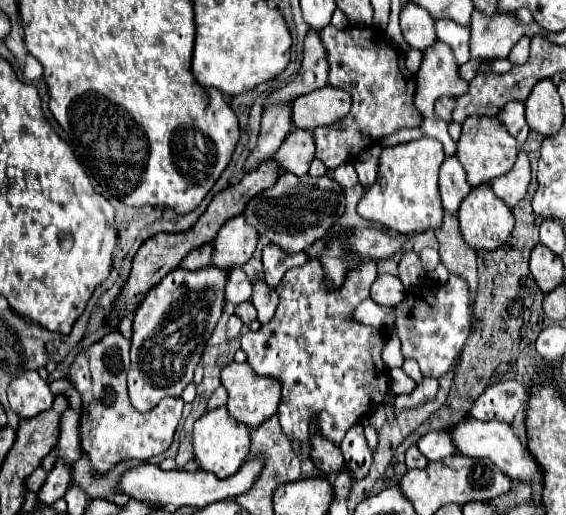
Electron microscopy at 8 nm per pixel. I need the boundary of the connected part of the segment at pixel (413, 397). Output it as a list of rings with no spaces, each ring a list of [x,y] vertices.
[[[423,375],[423,381],[415,387],[415,391],[413,391],[411,395],[407,395],[407,397],[397,395],[397,399],[395,399],[395,411],[397,411],[397,409],[403,409],[403,407],[419,405],[419,403],[423,403],[425,399],[433,399],[435,393],[437,393],[437,387],[439,387],[439,383],[437,383],[435,377]]]

